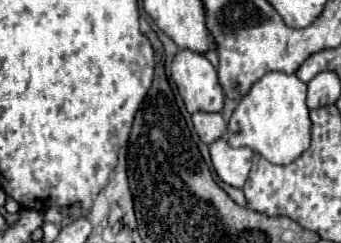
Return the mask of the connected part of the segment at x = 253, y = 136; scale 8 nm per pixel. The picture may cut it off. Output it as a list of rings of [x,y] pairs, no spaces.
[[[268,72],[242,98],[228,122],[228,142],[232,146],[248,146],[272,164],[288,164],[296,160],[312,142],[312,120],[306,104],[308,86],[296,74]]]

